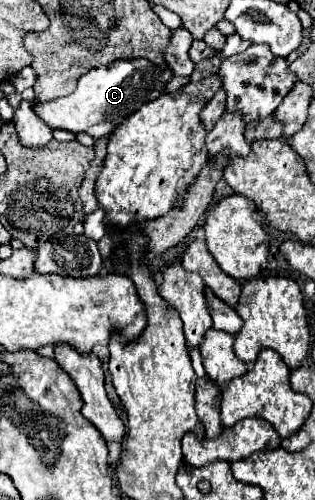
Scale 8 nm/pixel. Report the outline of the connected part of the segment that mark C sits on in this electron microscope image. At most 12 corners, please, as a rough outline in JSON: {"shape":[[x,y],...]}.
{"shape":[[119,59],[33,111],[51,127],[109,137],[171,71]]}

